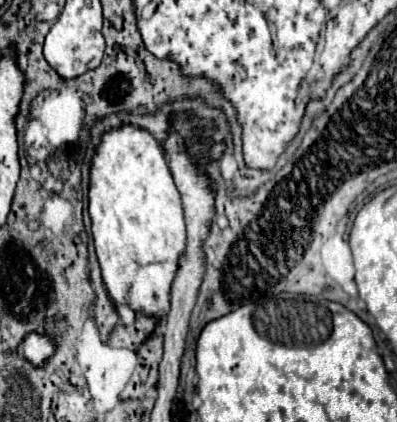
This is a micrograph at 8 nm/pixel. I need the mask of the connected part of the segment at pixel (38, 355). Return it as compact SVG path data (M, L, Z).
M29 332L21 344L19 354L33 366L43 366L55 354L55 340L43 332Z

